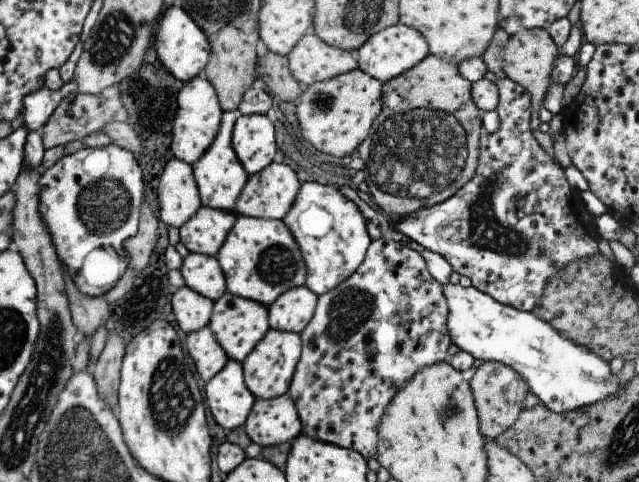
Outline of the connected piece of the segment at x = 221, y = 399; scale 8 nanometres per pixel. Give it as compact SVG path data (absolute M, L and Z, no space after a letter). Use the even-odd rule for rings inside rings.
M233 359L205 383L203 394L214 421L225 431L241 427L256 401L245 386L242 364Z

